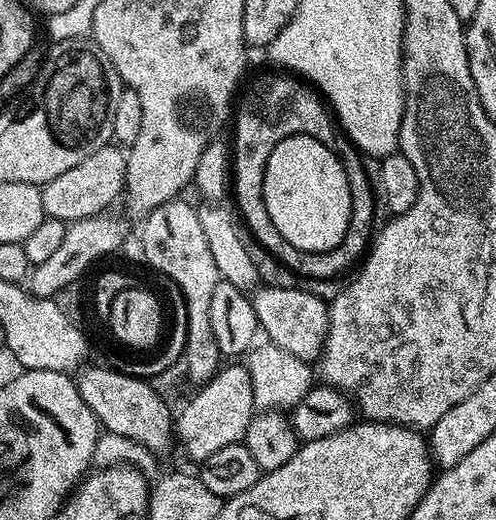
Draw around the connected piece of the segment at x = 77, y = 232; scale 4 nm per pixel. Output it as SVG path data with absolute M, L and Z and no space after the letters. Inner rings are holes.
M98 215L88 217L82 221L74 221L69 225L67 235L63 237L63 243L57 248L52 257L48 257L44 263L32 266L27 278L28 288L36 297L48 297L53 299L57 291L63 290L68 285L76 285L82 279L81 276L96 263L100 257L113 253L125 241L125 229L117 217L110 215Z

